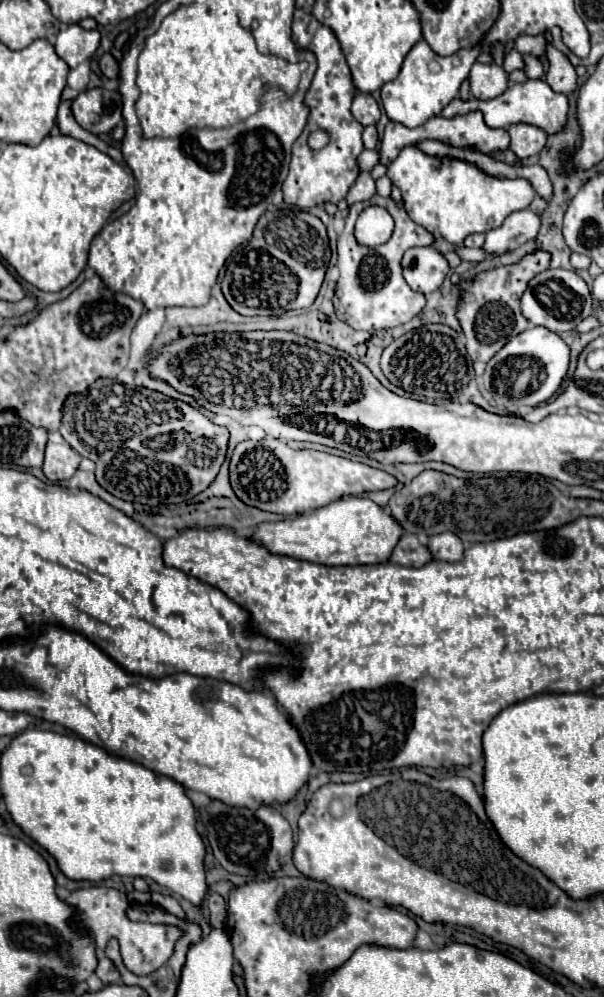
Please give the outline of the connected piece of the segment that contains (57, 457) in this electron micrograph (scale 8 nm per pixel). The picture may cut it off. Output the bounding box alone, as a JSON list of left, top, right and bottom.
[42,442,82,482]

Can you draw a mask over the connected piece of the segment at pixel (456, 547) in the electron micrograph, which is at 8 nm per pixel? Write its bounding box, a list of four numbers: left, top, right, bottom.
[428,534,464,562]

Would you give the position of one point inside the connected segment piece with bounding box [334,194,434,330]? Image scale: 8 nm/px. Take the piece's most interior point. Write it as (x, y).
(371, 294)

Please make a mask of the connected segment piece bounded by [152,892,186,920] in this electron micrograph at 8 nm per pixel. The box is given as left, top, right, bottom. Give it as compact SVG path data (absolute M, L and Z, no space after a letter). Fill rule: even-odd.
M154 892L154 894L152 894L152 900L154 900L158 906L162 906L166 912L170 912L170 914L174 914L174 916L178 916L178 918L186 920L186 916L184 916L184 910L182 910L180 902L178 902L174 896L164 896L164 894L158 894L158 892Z

